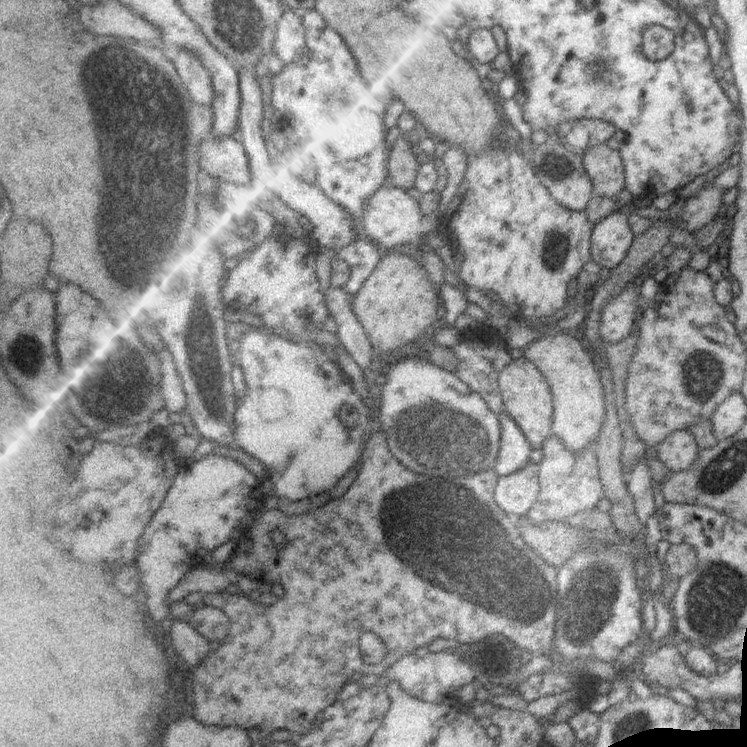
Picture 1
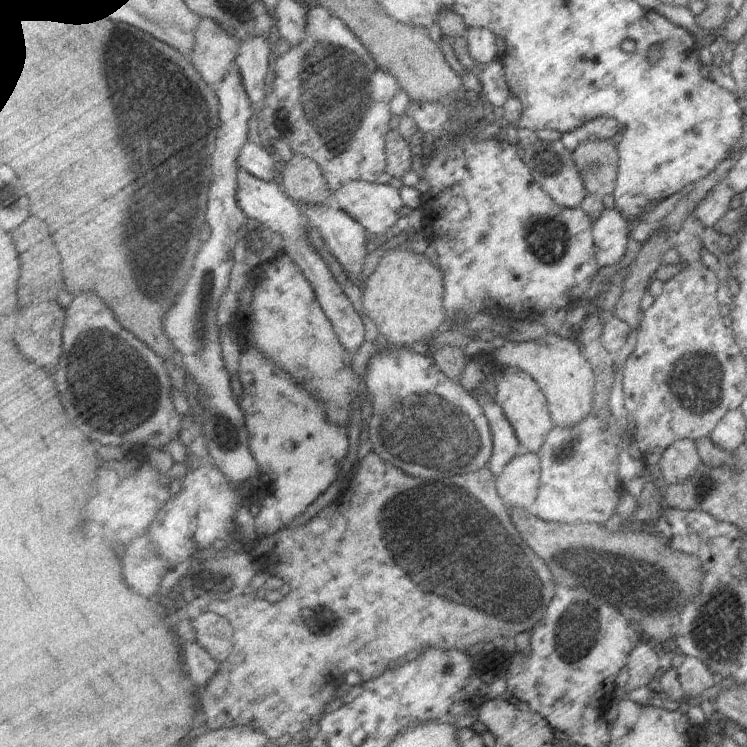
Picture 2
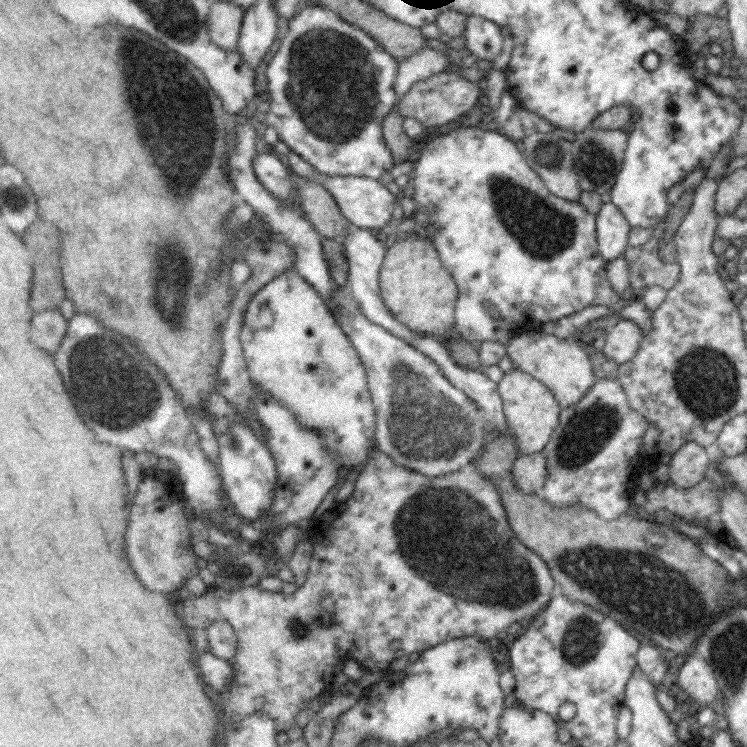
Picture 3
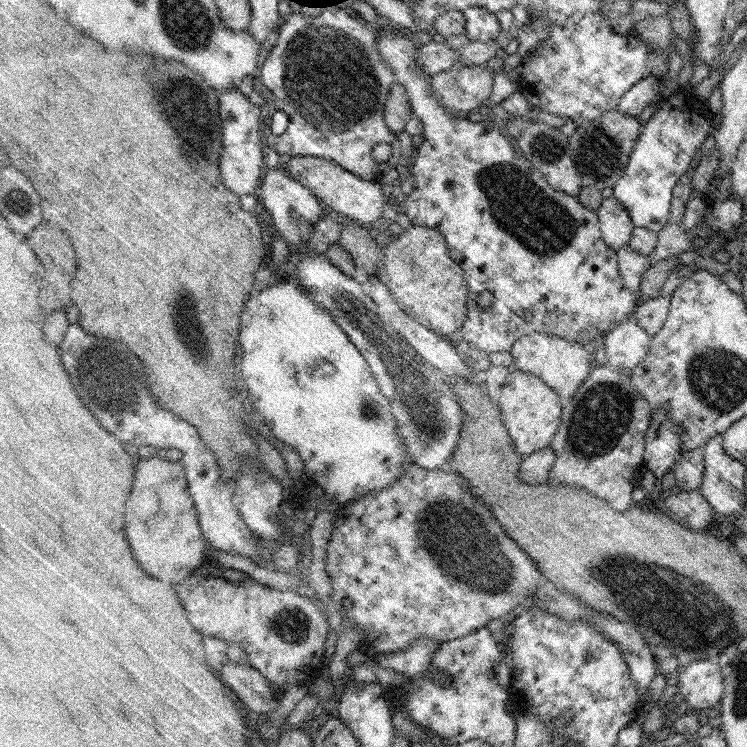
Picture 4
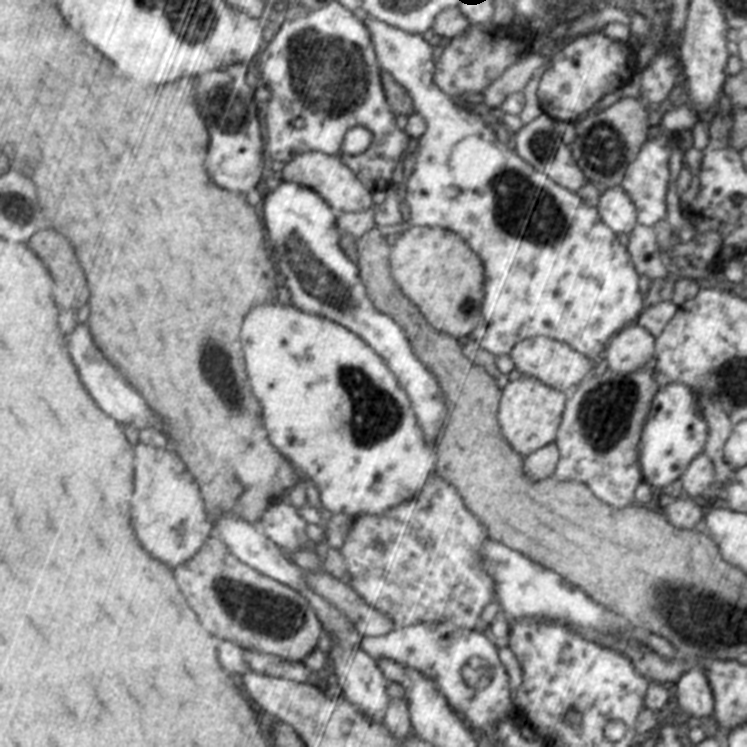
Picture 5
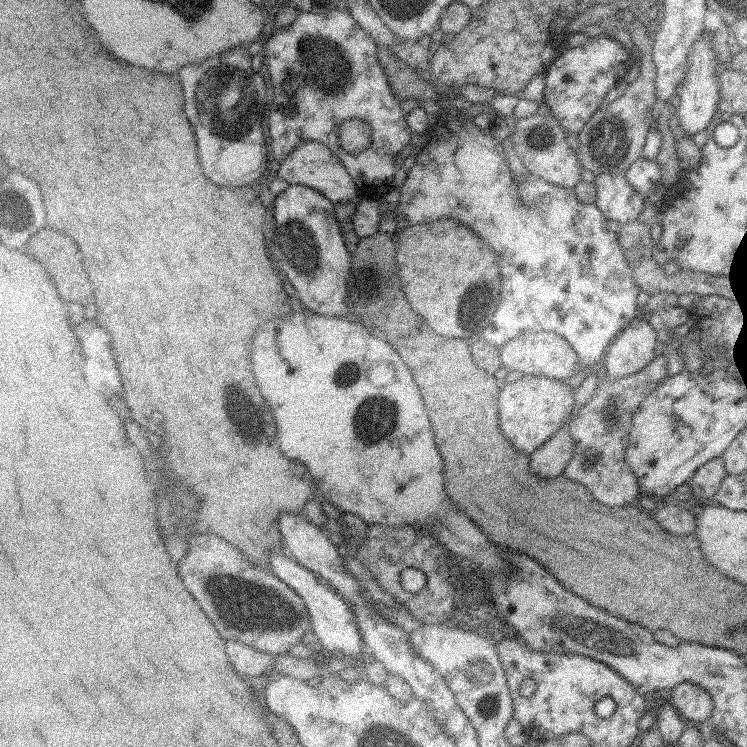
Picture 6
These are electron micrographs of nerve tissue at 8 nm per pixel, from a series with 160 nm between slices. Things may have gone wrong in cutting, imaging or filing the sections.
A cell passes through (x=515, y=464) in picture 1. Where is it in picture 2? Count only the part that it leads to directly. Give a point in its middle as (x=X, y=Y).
(x=507, y=446)

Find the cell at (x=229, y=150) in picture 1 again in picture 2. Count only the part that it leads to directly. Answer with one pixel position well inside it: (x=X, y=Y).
(x=256, y=157)

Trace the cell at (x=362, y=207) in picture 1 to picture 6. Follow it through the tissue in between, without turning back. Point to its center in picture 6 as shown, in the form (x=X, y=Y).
(x=344, y=78)

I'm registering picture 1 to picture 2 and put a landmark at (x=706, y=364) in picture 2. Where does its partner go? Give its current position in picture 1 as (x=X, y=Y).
(x=711, y=358)

